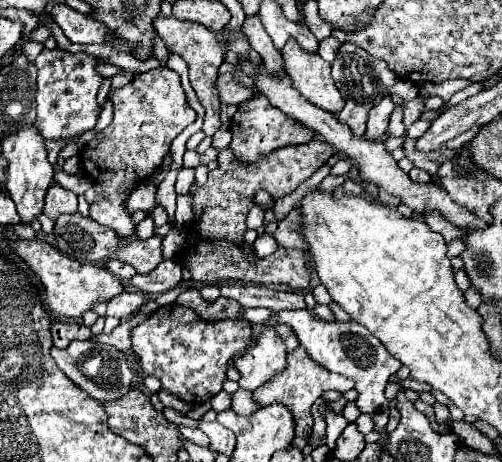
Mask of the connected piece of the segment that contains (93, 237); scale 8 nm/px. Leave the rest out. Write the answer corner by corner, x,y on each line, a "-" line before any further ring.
80,212
62,214
54,222
54,242
58,250
84,264
106,260
118,248
118,236
112,228

